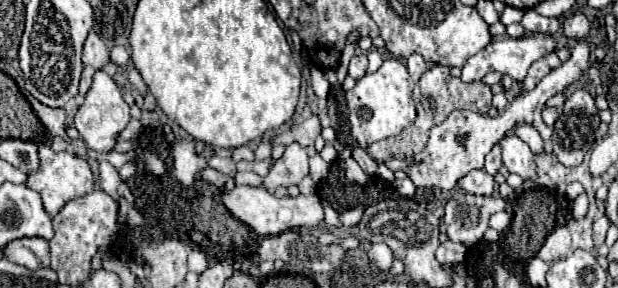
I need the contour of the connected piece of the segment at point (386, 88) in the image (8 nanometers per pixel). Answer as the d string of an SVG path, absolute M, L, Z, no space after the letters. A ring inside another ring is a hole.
M386 59L374 73L366 73L356 81L356 87L346 91L348 119L352 125L352 137L360 147L368 147L374 141L382 141L398 135L416 119L416 105L412 99L412 81L406 65L400 59Z

